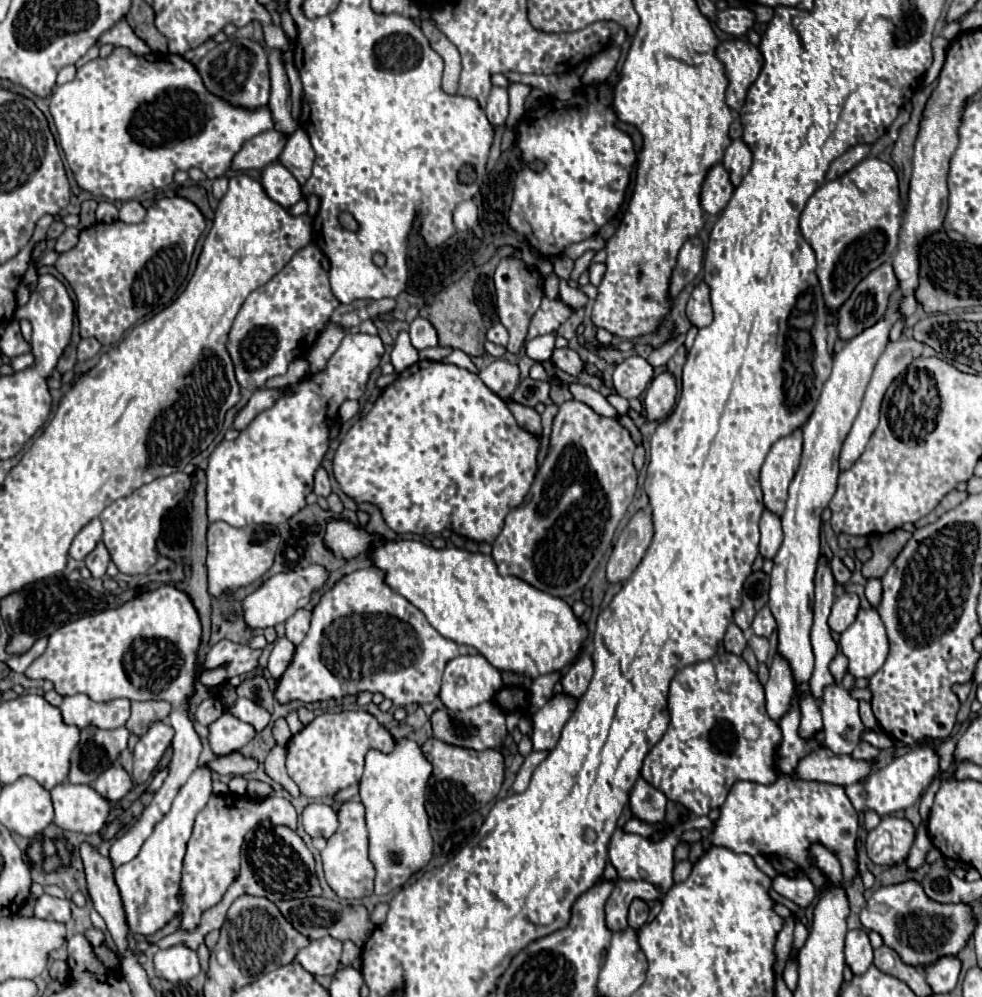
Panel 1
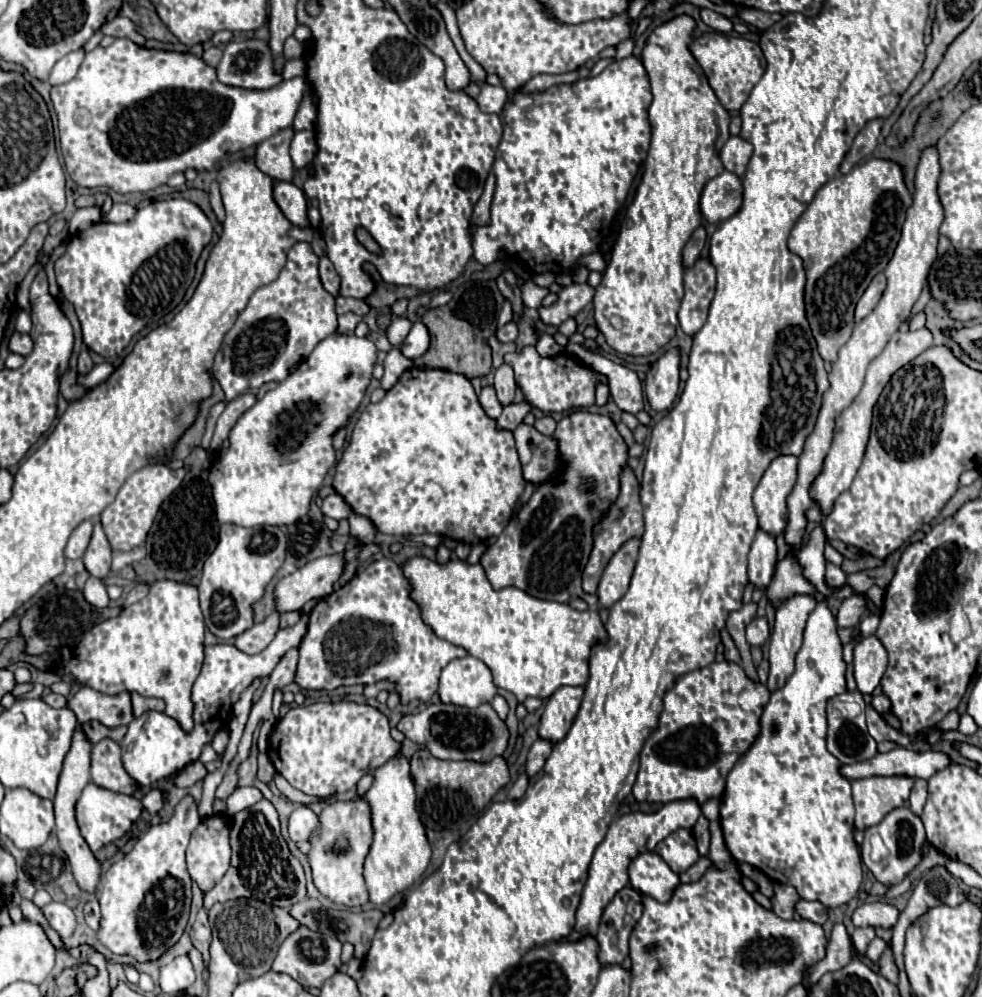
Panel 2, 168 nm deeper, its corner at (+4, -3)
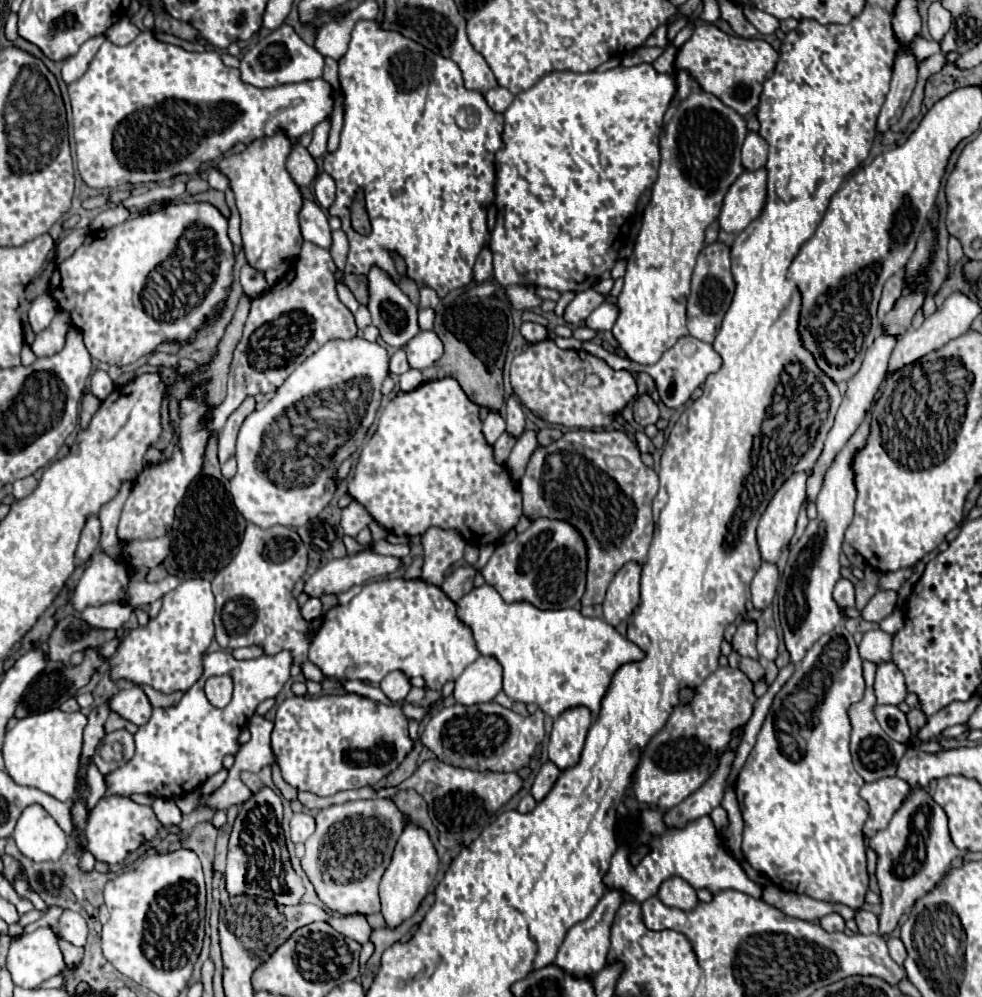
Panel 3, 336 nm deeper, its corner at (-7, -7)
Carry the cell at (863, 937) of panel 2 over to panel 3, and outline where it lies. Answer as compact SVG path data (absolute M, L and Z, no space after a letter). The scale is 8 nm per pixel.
M914 788L894 814L890 826L870 838L870 846L878 854L876 878L882 896L878 936L890 936L900 916L908 912L918 898L928 894L942 880L950 862L960 856L960 850L956 850L948 838L946 820L944 810L930 798L928 790Z

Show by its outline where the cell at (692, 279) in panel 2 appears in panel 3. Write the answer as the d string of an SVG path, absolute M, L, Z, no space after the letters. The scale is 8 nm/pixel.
M714 242L702 248L692 274L692 294L688 298L688 332L702 342L712 342L732 302L732 294L734 282L730 272L730 248L720 242Z

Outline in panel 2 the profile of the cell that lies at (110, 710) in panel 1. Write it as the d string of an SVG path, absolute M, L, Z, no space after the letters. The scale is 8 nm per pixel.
M83 686L69 696L67 706L75 712L79 724L99 720L101 724L113 728L113 726L129 724L135 718L131 710L129 692L107 696L89 686Z

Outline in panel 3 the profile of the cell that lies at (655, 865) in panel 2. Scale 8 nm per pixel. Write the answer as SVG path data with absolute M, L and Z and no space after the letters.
M672 876L672 878L664 880L656 896L666 906L680 908L680 910L692 910L696 906L696 902L698 902L696 890L686 880L682 880L680 876Z

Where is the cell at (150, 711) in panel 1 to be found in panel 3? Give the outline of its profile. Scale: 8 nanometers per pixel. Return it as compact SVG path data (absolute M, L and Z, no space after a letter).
M144 686L142 690L146 692L146 696L148 696L148 700L150 700L150 704L154 708L170 708L170 706L176 706L180 702L180 696L182 696L182 694L162 694L162 692L158 692L158 690L150 688L150 686Z

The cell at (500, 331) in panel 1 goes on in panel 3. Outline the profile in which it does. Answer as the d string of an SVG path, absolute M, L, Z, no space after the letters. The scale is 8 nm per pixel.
M524 322L520 328L520 334L524 336L526 342L540 342L546 338L546 328L534 322Z

